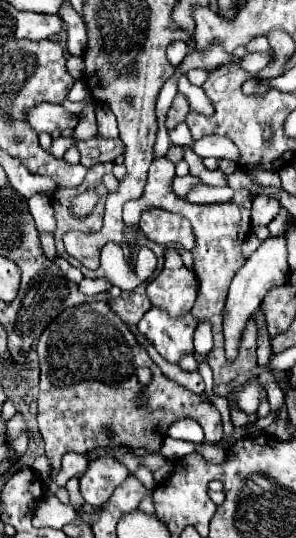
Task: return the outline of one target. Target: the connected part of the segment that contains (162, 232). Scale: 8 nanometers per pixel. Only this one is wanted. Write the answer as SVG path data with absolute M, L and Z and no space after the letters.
M150 209L150 211L142 213L140 229L154 243L168 245L168 243L176 241L176 243L182 243L188 251L194 247L194 237L192 237L190 223L186 223L184 217L174 215L170 211Z

